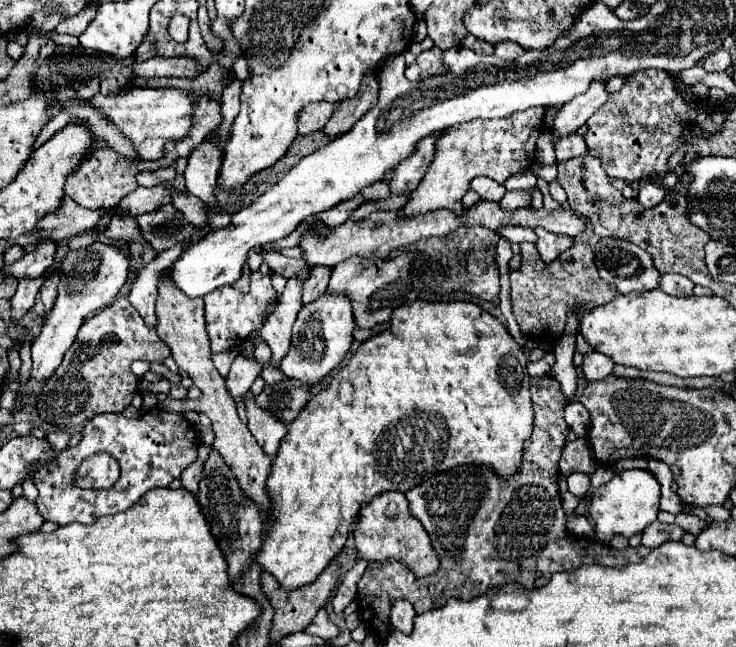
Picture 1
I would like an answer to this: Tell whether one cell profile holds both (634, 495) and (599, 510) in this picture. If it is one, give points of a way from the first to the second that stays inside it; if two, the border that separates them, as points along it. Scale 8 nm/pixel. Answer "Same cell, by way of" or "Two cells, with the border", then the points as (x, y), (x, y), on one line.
Same cell, by way of (617, 495)

